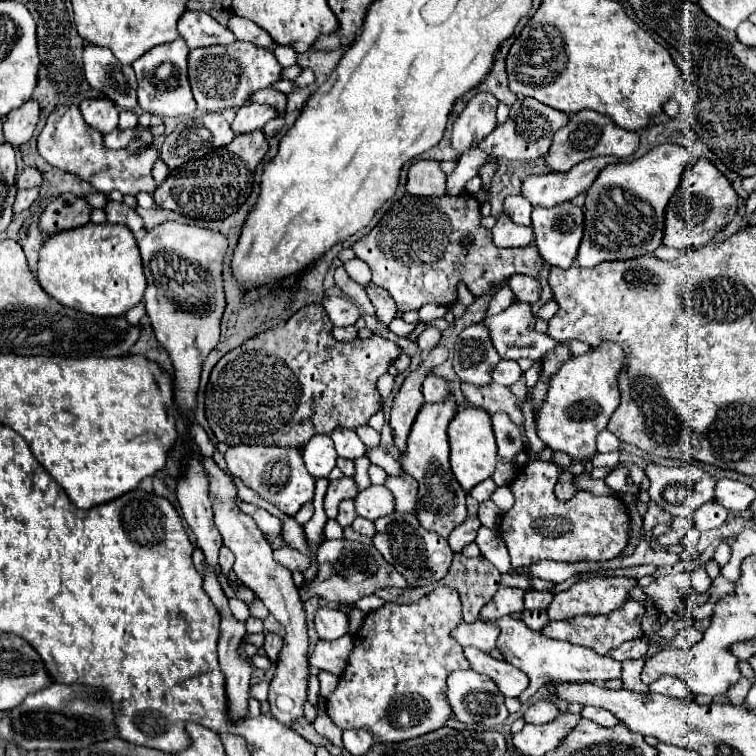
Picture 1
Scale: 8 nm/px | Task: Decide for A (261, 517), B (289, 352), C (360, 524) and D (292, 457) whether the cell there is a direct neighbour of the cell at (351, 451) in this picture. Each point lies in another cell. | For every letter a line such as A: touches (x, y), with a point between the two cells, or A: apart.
A: apart
B: touches (341, 428)
C: apart
D: apart

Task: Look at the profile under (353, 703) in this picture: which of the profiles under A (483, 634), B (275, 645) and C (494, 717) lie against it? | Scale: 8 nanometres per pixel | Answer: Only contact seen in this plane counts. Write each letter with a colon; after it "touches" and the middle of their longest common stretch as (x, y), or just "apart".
A: touches (454, 638)
B: apart
C: touches (446, 689)

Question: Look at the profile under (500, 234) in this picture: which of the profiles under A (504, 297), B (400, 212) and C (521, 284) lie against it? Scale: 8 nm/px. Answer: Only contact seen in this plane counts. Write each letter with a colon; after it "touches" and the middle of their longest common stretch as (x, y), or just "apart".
A: apart
B: touches (506, 247)
C: apart

